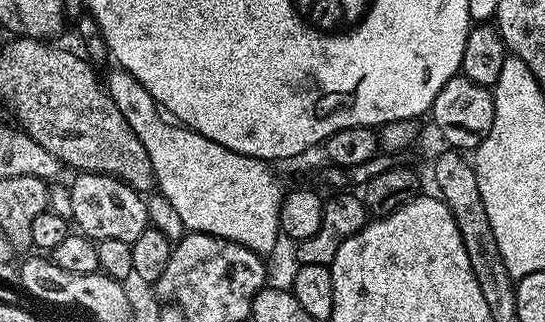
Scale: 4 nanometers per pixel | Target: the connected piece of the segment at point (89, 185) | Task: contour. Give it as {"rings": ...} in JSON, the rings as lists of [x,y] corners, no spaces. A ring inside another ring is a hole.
{"rings":[[[83,172],[75,175],[76,179],[70,182],[70,208],[72,209],[71,221],[79,233],[85,234],[93,240],[126,240],[133,242],[150,228],[147,214],[147,204],[141,191],[130,188],[122,180],[109,174],[86,174]]]}

